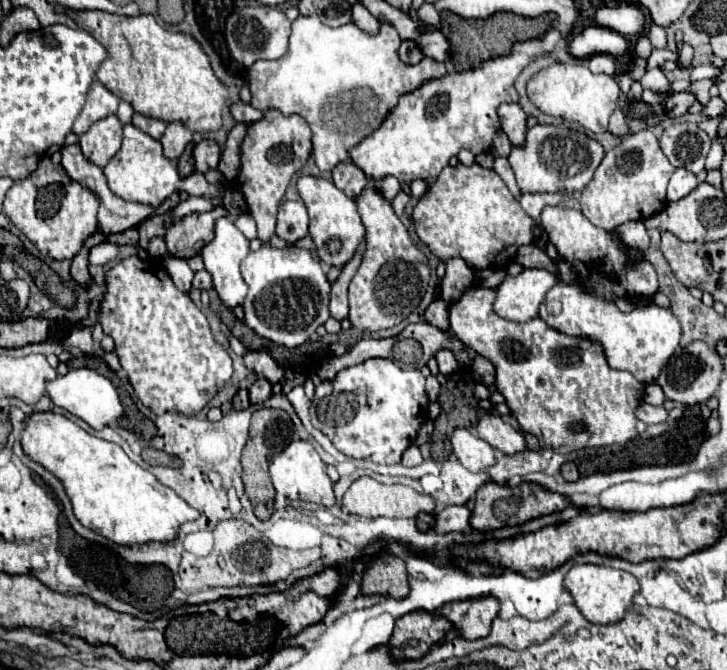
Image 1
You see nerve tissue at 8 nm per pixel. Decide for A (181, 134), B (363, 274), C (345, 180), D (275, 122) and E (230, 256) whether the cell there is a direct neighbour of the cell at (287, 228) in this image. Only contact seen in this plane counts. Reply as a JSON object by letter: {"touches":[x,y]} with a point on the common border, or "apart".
{"A":"apart","B":"apart","C":"apart","D":{"touches":[275,217]},"E":"apart"}

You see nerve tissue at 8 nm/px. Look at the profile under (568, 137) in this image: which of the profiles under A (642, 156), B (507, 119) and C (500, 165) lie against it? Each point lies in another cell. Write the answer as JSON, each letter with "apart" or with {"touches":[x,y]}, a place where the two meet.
{"A":{"touches":[592,175]},"B":{"touches":[522,139]},"C":{"touches":[514,175]}}

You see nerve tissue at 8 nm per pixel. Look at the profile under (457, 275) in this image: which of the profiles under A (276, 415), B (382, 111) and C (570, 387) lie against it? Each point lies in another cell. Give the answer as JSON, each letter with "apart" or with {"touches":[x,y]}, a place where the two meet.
{"A":"apart","B":"apart","C":{"touches":[462,293]}}

